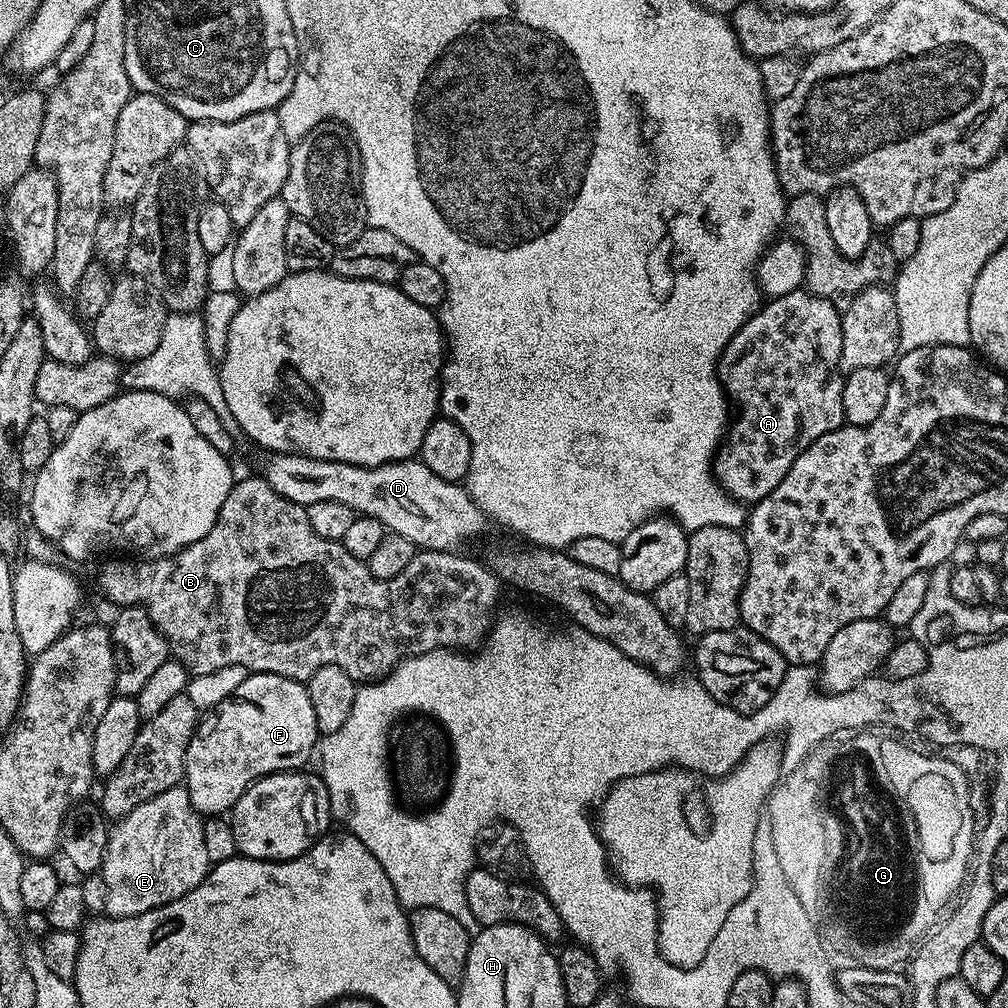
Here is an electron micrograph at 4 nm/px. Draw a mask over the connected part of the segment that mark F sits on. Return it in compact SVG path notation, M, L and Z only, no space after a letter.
M254 672L246 678L246 682L242 682L242 686L238 686L238 690L234 690L234 694L230 694L230 698L226 698L226 702L222 702L217 708L205 711L199 717L196 725L196 733L190 738L190 746L186 750L186 766L184 767L182 784L183 787L188 789L190 802L195 806L197 812L203 814L205 817L228 814L231 813L232 808L238 802L238 798L242 798L242 794L255 780L260 780L263 776L269 776L275 772L291 772L293 770L303 769L307 765L304 763L311 756L313 759L317 748L318 733L316 730L316 719L314 718L314 706L310 706L310 694L308 693L307 687L301 681L282 678L278 674Z

